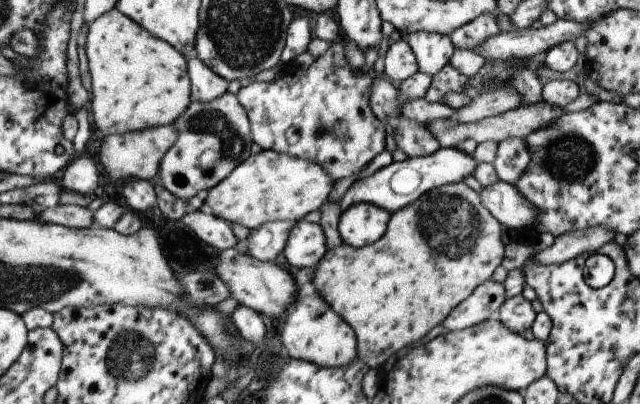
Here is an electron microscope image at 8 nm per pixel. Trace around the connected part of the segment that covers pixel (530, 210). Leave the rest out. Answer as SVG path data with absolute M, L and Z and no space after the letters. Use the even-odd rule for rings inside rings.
M503 181L482 188L481 204L507 229L523 229L538 222L538 210L518 190Z

